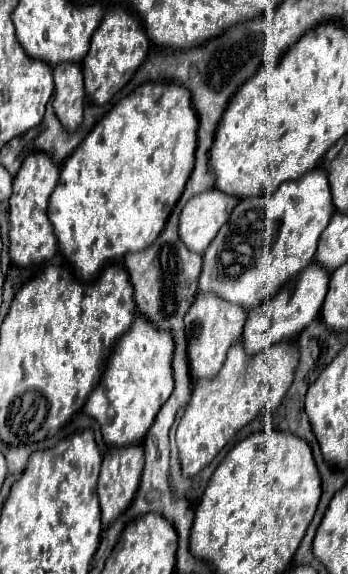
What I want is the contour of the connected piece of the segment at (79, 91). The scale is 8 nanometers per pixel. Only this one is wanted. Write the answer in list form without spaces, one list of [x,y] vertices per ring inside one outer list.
[[[60,63],[54,67],[54,113],[68,129],[74,133],[82,123],[84,111],[84,79],[78,63]]]

